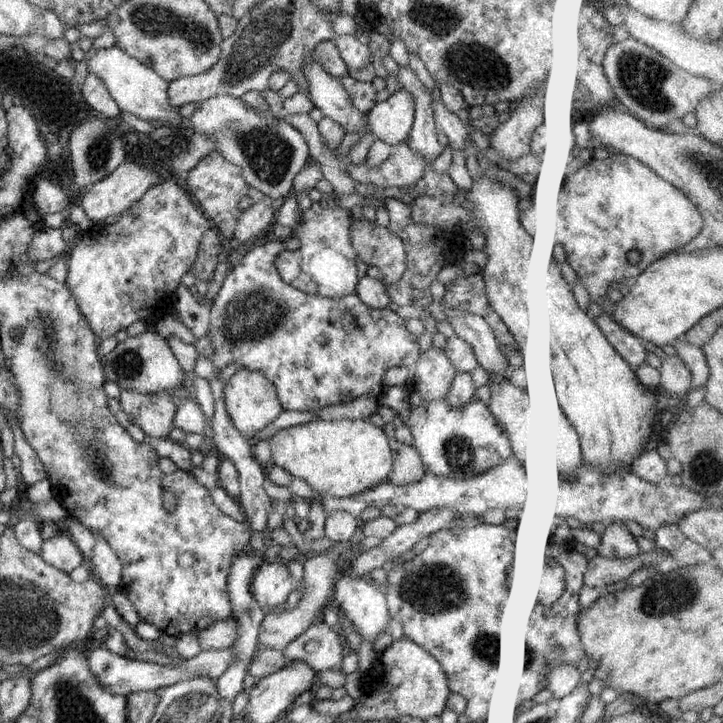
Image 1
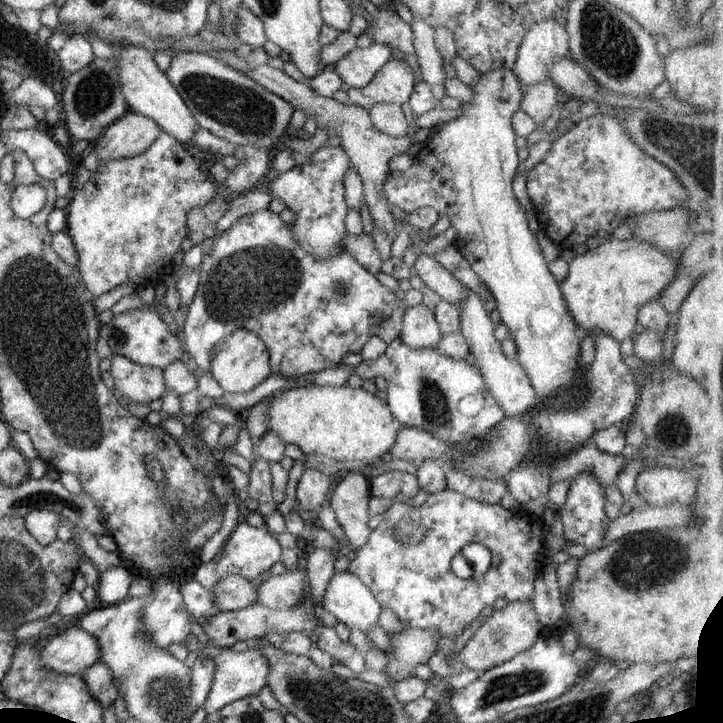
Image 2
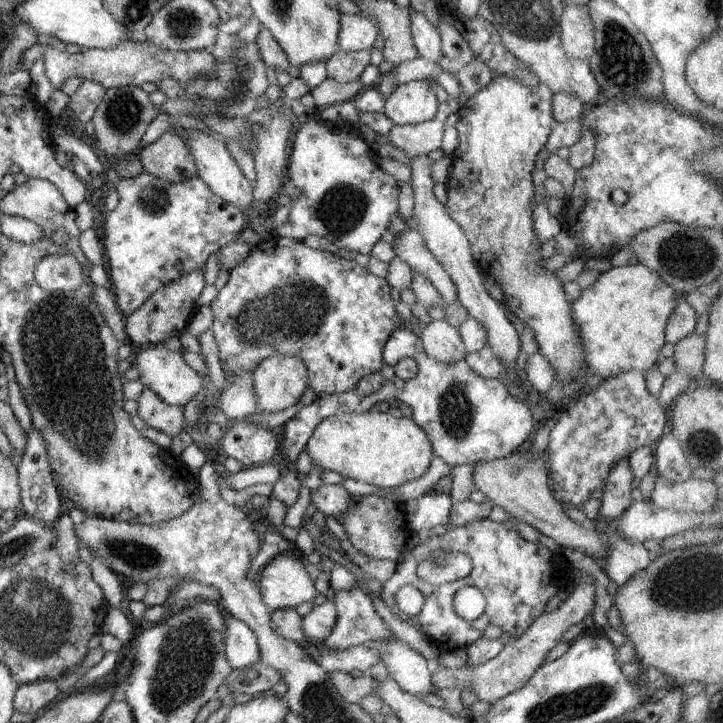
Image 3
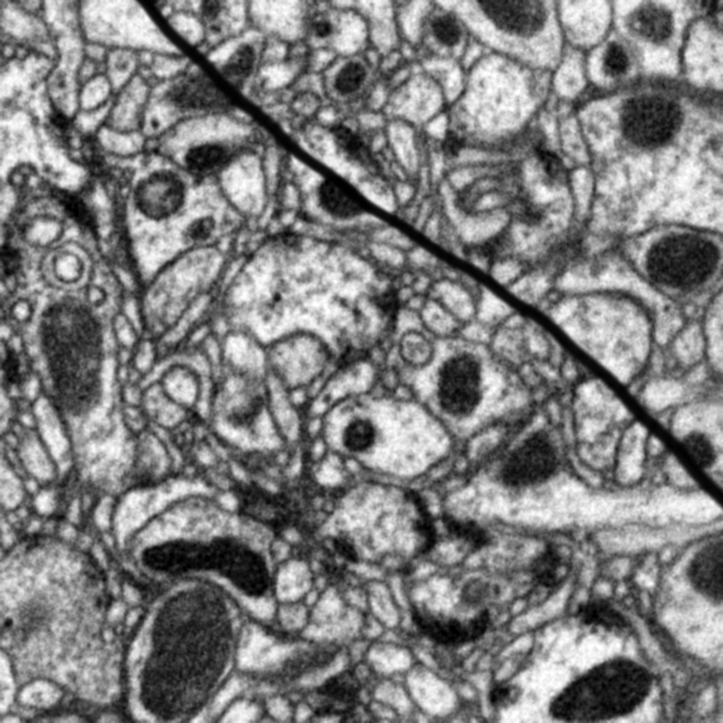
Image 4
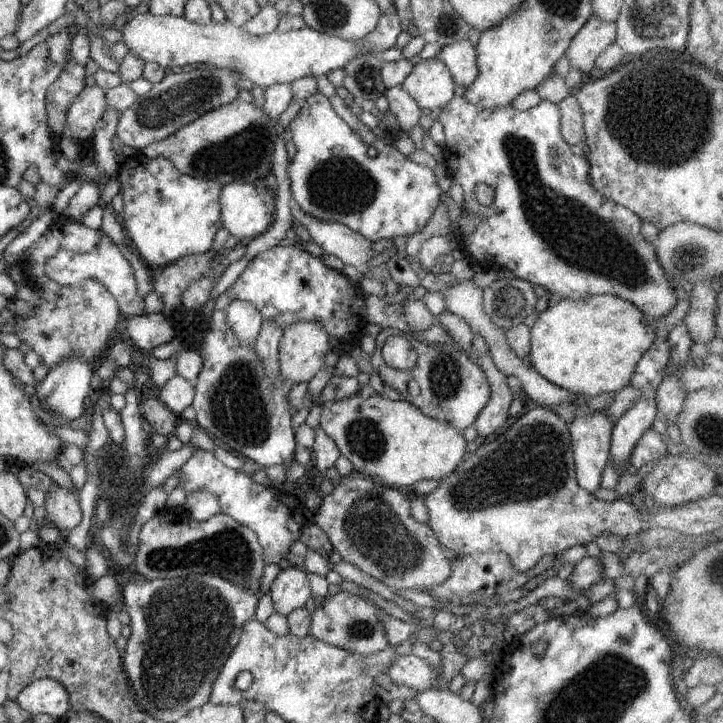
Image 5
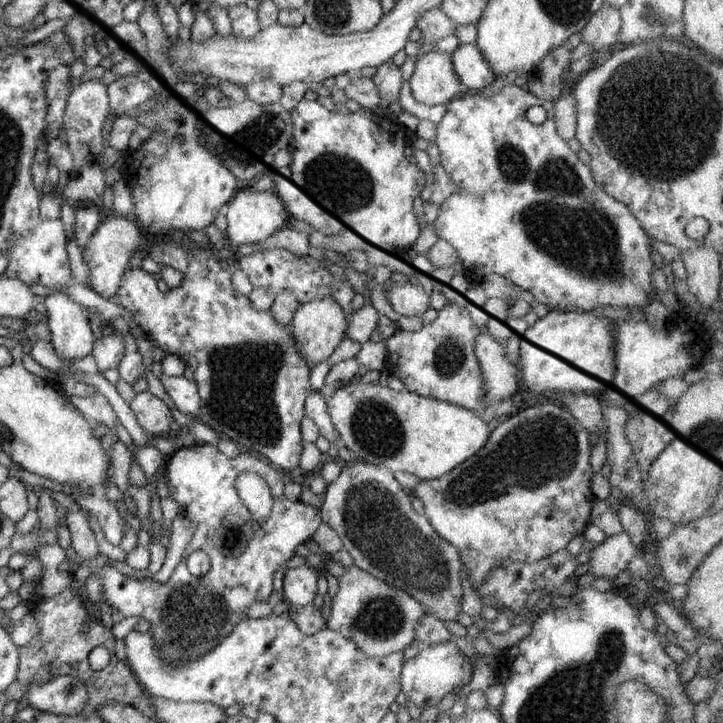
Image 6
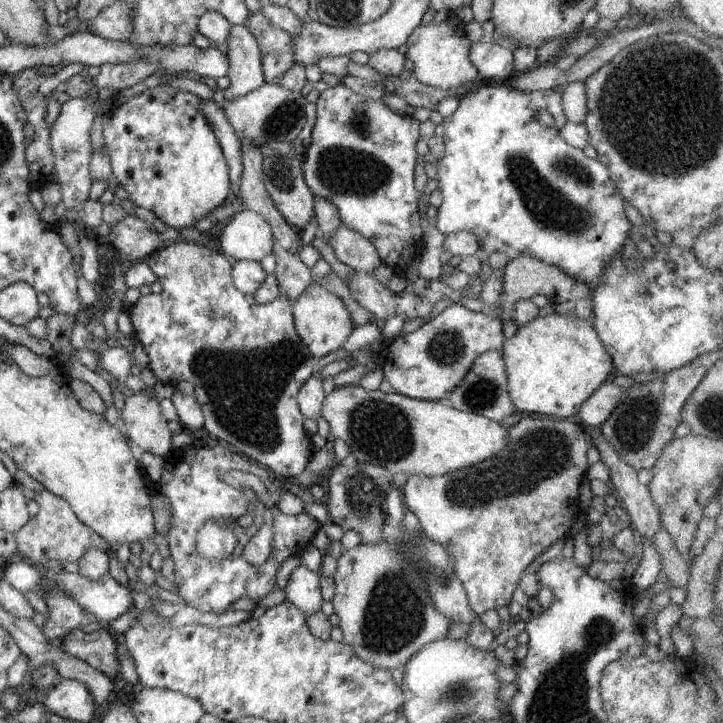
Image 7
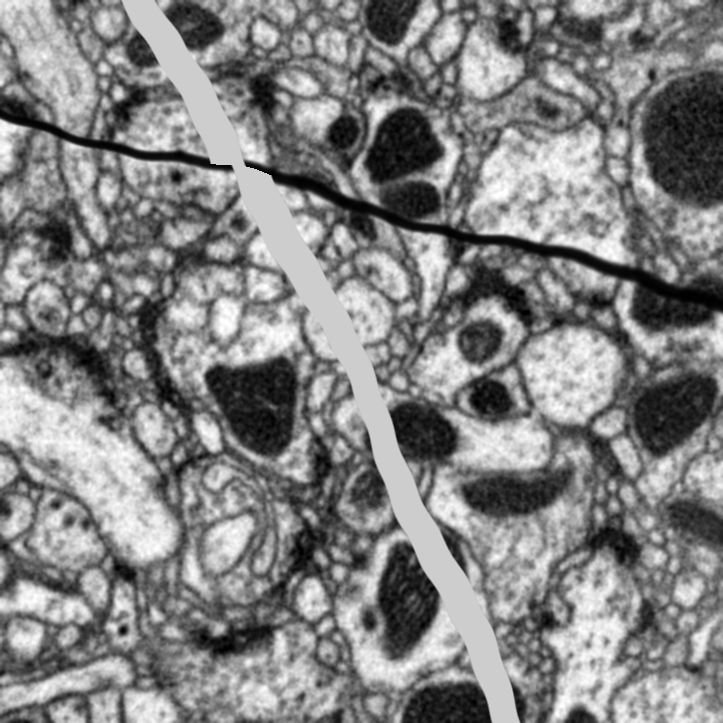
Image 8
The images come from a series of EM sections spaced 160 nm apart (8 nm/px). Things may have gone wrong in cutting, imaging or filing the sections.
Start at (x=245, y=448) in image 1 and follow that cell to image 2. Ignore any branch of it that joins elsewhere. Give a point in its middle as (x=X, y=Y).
(x=310, y=312)

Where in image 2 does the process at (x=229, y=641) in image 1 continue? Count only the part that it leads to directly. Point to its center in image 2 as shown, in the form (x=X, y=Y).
(x=232, y=593)

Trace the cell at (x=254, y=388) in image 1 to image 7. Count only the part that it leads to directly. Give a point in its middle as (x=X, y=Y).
(x=322, y=320)

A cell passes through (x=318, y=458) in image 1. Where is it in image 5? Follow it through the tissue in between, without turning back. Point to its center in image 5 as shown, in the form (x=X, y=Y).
(x=393, y=441)

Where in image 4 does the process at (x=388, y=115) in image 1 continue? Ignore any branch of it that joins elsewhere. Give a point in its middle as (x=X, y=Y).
(x=419, y=99)

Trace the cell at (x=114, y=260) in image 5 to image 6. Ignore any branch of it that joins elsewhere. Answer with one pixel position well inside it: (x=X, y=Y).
(x=253, y=385)

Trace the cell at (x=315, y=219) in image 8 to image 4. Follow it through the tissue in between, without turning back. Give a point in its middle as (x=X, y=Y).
(x=243, y=178)

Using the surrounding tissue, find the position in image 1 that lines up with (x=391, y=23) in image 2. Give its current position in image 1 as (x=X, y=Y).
(x=397, y=51)

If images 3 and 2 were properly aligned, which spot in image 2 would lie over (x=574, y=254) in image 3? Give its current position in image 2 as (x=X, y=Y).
(x=550, y=227)

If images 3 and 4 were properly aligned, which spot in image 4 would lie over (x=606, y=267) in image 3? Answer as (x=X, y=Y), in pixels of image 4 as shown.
(x=599, y=275)

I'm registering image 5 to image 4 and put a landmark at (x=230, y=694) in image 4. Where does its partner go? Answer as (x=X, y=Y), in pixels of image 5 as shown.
(x=228, y=697)

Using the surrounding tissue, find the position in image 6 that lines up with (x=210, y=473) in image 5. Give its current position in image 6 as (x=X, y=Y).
(x=213, y=468)

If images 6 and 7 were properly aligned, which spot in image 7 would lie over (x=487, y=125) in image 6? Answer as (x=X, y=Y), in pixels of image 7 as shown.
(x=492, y=119)

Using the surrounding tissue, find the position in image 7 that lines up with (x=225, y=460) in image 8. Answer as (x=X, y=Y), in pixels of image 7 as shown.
(x=221, y=450)

